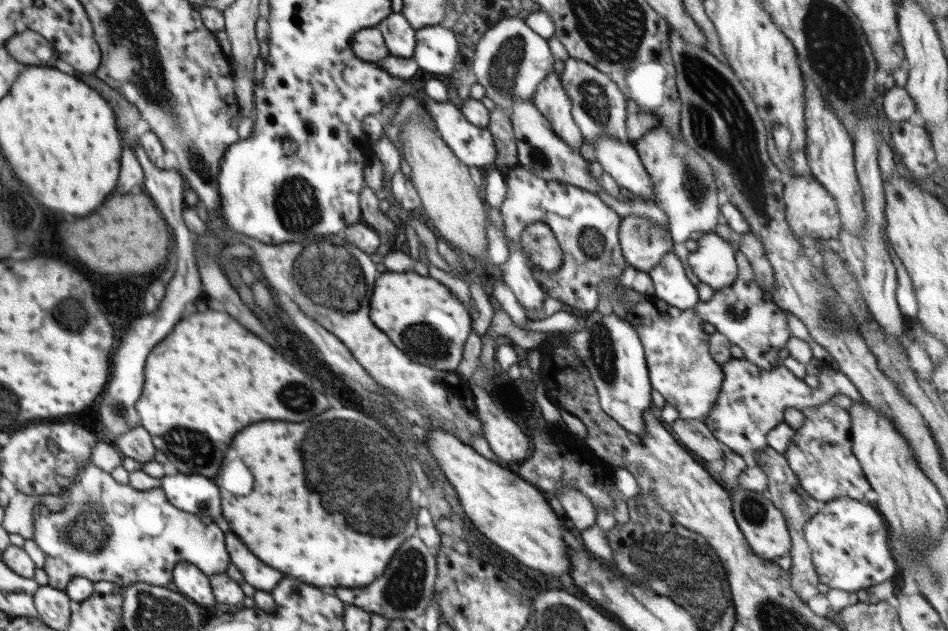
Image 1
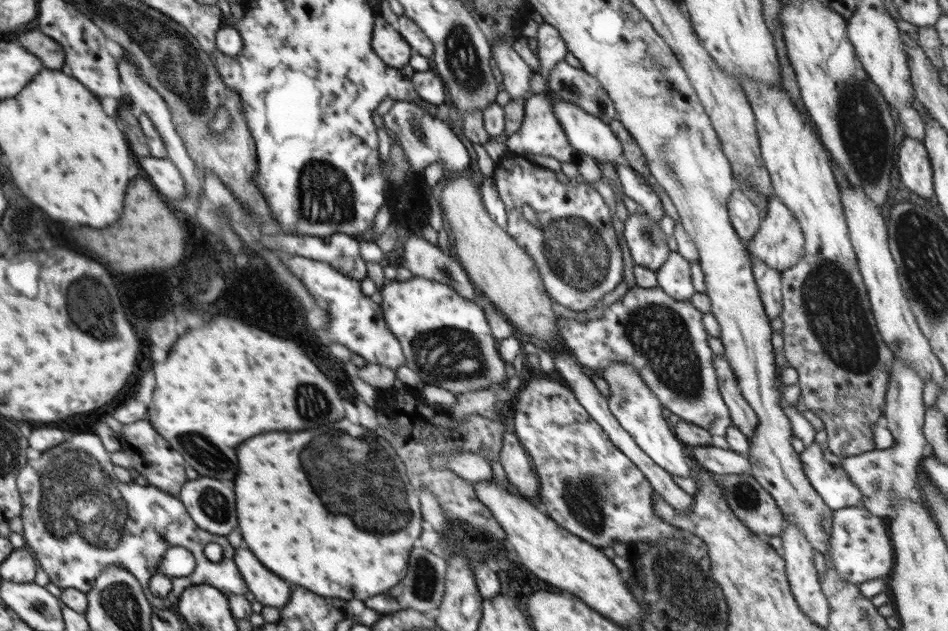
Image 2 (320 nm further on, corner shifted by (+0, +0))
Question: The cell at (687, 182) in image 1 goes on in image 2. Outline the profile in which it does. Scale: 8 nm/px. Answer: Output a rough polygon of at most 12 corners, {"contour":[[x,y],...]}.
{"contour":[[625,162],[615,164],[623,194],[654,220],[662,201],[646,177]]}

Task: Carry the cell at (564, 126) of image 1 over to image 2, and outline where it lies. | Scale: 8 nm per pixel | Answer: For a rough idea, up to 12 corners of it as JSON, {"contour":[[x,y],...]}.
{"contour":[[546,92],[526,98],[510,155],[574,161]]}

